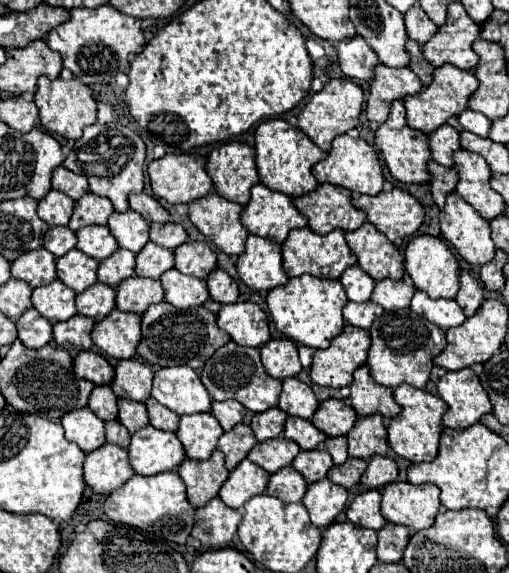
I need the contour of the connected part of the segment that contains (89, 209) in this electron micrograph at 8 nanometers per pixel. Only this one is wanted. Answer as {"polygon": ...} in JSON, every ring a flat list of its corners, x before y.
{"polygon":[[85,193,79,201,75,201,75,211,67,227,77,231,87,225,107,225,107,219,113,211,115,209,109,199,97,197,95,193]]}

